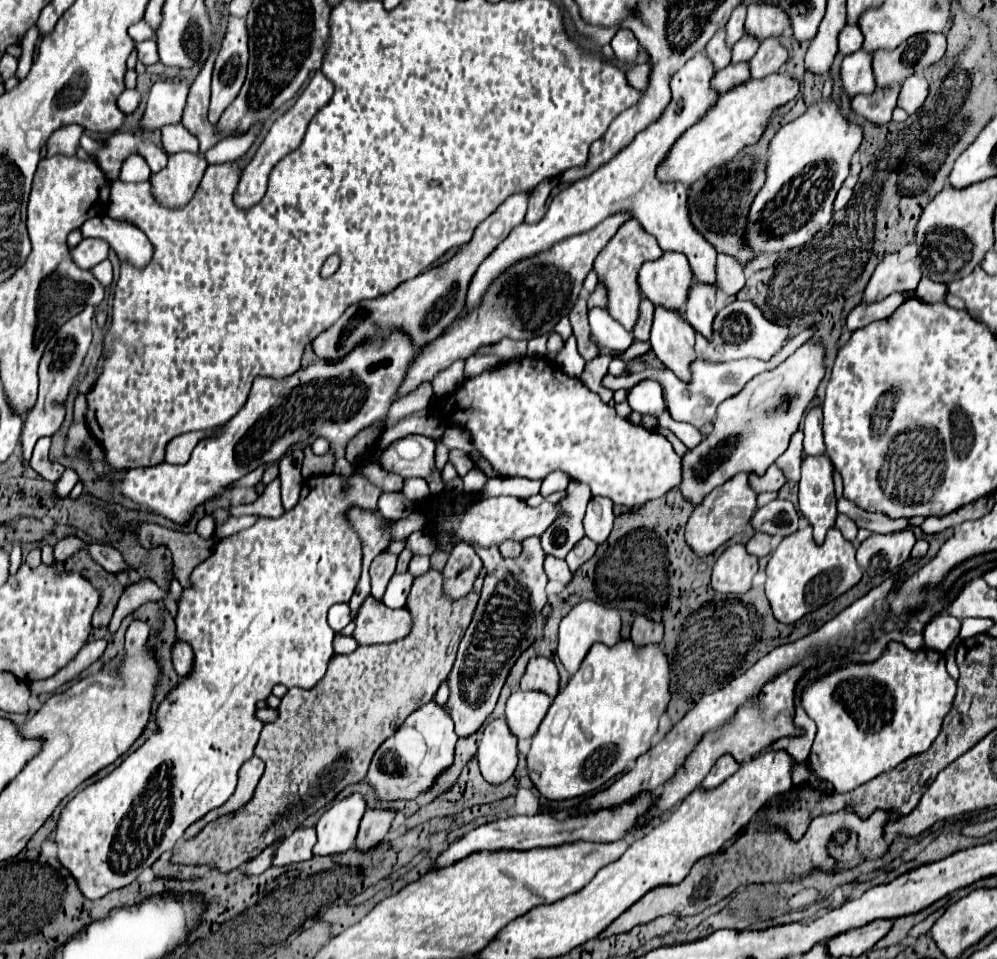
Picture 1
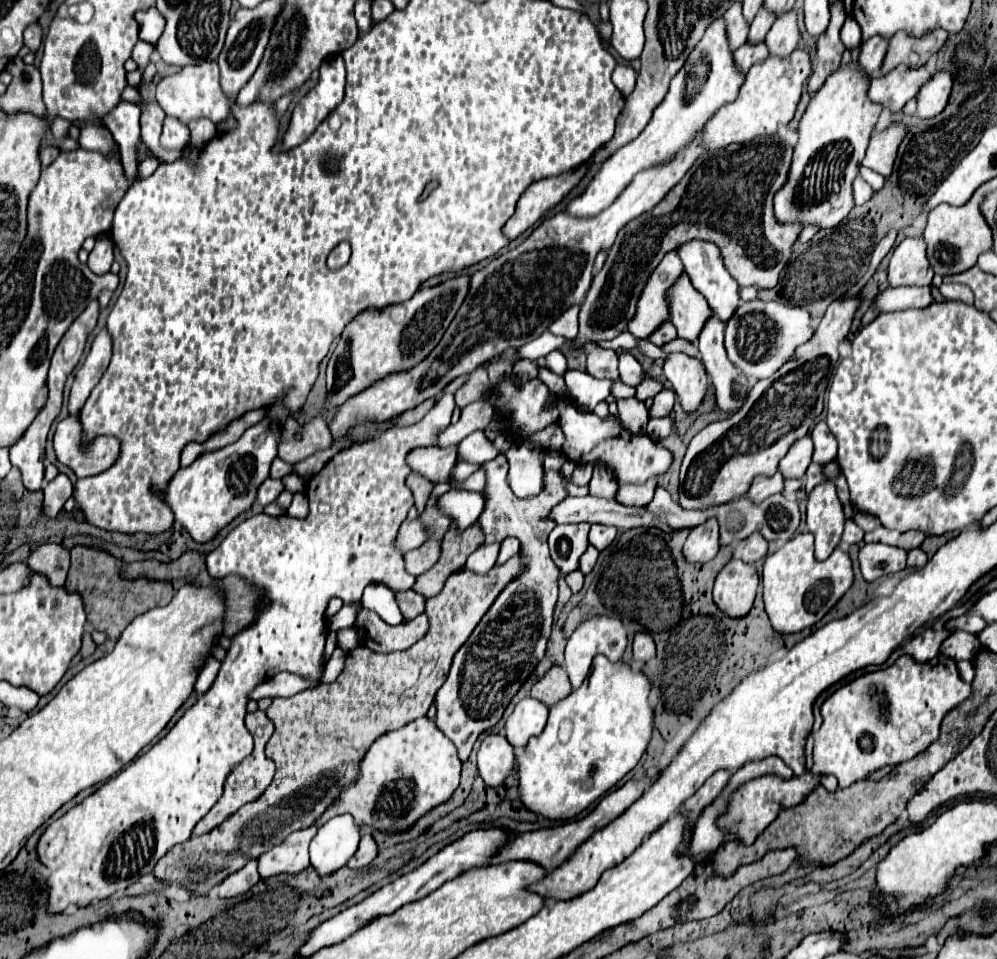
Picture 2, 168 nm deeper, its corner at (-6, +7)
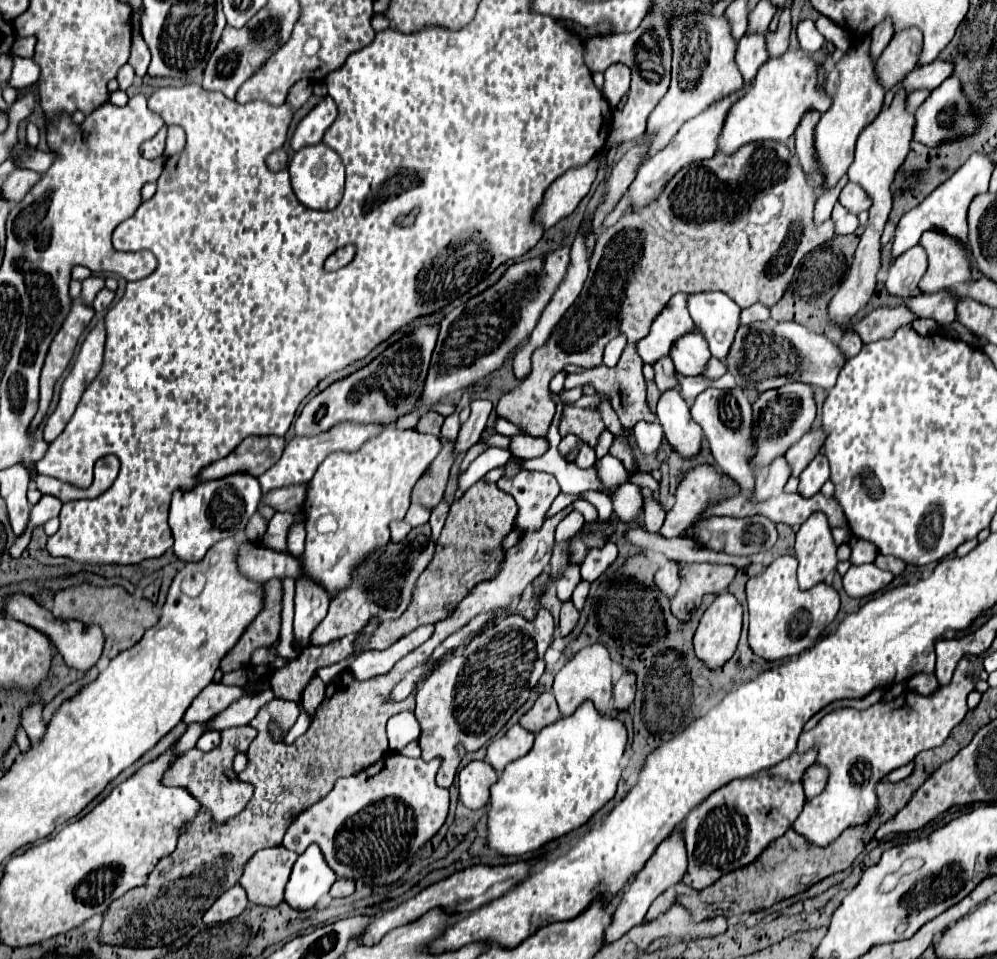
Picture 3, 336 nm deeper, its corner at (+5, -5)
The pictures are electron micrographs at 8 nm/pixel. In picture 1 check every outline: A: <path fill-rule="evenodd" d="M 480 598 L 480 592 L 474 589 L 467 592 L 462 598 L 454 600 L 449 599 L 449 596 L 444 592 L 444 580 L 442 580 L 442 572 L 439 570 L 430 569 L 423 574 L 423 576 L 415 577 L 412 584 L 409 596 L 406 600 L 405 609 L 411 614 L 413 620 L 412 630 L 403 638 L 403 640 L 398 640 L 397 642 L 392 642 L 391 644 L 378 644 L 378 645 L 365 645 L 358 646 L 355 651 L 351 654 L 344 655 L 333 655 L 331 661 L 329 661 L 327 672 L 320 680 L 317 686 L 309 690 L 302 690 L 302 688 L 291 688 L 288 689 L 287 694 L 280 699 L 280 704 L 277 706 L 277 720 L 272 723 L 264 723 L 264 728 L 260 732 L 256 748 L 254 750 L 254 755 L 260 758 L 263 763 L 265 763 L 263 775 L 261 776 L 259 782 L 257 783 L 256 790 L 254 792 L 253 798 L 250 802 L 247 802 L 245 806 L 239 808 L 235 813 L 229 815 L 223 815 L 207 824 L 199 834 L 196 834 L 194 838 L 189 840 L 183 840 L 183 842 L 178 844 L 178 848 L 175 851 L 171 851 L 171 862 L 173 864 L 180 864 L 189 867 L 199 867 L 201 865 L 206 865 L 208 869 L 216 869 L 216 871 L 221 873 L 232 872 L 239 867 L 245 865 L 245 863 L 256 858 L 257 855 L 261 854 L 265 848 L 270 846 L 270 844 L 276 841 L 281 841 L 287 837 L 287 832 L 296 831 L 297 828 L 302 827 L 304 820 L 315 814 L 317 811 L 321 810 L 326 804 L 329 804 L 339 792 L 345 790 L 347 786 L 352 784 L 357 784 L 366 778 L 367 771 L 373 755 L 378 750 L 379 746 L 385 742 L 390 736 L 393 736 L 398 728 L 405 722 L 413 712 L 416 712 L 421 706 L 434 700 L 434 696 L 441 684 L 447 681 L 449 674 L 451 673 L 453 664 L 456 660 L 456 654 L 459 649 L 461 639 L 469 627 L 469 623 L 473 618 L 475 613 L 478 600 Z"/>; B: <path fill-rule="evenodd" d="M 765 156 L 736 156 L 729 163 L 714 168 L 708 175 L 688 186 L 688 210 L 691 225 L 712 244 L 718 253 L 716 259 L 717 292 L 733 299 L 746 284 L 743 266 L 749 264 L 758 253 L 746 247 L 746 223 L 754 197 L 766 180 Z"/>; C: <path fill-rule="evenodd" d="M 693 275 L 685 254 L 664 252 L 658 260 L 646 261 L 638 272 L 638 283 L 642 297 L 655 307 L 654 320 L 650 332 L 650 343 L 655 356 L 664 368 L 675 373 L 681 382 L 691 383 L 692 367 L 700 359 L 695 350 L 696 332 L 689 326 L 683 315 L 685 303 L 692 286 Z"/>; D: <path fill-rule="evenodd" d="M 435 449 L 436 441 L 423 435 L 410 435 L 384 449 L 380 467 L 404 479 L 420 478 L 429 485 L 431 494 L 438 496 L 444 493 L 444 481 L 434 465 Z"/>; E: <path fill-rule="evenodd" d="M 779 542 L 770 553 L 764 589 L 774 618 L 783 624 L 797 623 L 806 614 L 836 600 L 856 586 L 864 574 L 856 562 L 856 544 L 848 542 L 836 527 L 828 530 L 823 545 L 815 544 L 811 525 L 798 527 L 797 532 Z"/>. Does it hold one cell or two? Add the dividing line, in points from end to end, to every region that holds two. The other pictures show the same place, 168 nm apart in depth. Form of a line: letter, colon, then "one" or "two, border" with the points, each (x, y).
A: one
B: two, border (718, 253), (724, 253), (732, 257), (742, 267)
C: two, border (655, 307), (669, 308), (682, 314)
D: one
E: one

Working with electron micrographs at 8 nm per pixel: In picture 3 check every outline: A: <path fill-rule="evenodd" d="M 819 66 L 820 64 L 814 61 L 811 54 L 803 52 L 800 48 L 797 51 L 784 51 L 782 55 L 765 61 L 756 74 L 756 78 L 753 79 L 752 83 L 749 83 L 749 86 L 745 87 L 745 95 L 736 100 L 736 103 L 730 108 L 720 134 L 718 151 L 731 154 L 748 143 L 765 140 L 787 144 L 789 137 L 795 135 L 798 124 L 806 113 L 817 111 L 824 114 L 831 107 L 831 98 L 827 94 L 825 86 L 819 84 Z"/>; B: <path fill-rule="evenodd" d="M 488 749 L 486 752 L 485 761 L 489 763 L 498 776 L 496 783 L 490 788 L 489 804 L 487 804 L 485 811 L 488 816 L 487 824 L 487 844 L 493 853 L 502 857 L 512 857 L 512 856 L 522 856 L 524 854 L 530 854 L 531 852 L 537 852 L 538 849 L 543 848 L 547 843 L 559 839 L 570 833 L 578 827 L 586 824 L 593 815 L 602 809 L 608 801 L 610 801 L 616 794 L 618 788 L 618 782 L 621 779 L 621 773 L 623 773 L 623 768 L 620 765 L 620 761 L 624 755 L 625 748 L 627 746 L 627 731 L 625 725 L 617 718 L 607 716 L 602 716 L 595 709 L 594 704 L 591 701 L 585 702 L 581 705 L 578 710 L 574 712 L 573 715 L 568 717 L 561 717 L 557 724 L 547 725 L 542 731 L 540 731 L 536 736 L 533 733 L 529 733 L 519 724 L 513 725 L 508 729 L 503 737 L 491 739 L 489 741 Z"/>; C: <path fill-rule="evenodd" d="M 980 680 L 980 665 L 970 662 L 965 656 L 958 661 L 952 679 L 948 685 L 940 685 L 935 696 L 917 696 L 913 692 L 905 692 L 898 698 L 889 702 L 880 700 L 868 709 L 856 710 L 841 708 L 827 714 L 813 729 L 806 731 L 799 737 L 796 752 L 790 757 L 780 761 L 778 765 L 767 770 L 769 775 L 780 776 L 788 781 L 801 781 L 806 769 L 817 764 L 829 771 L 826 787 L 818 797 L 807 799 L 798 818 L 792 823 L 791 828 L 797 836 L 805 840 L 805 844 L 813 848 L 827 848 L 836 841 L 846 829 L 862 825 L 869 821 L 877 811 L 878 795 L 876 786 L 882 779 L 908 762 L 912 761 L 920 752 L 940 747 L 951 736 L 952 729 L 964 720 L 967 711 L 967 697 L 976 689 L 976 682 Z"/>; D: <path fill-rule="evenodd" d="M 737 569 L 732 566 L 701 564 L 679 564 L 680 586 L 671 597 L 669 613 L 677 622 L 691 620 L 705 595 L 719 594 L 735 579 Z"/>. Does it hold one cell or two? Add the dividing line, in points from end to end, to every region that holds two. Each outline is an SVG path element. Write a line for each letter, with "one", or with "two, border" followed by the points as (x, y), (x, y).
A: one
B: two, border (535, 736), (529, 750), (520, 758), (512, 760), (498, 776)
C: two, border (796, 752), (804, 752), (814, 746), (816, 748), (815, 763)
D: one

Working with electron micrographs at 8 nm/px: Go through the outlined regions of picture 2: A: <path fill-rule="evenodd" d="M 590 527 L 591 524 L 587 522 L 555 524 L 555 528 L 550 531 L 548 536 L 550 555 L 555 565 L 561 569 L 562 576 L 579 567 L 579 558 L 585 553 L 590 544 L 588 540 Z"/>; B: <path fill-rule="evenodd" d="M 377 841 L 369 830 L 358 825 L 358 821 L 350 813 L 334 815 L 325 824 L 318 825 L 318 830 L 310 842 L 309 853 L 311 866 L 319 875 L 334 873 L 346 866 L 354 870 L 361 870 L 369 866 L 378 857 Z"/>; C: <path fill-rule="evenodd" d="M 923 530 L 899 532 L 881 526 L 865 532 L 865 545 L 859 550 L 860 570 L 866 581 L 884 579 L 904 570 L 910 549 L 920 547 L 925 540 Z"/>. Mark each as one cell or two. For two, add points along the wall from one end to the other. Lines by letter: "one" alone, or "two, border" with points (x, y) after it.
A: one
B: two, border (363, 830), (357, 847), (346, 865)
C: two, border (866, 544), (877, 541), (900, 546), (908, 551)

